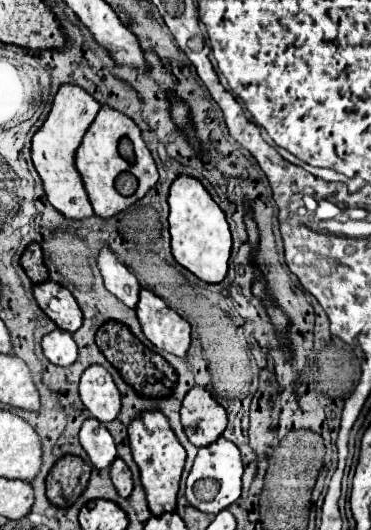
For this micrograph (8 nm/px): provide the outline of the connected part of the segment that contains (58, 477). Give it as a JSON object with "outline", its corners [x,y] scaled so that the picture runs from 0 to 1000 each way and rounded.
{"outline":[[[175,857],[159,864],[137,891],[127,894],[127,940],[143,955],[181,958],[202,947],[202,940],[229,925],[245,883],[197,857]]]}

